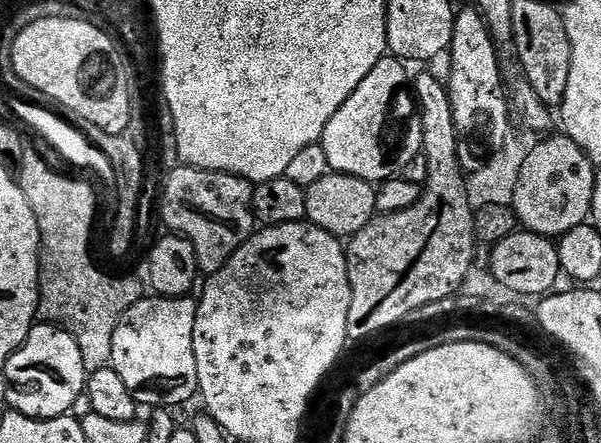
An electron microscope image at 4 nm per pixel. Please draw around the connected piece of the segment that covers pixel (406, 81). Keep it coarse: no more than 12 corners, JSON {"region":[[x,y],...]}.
{"region":[[386,55],[325,122],[330,170],[392,181],[423,153],[406,62]]}

